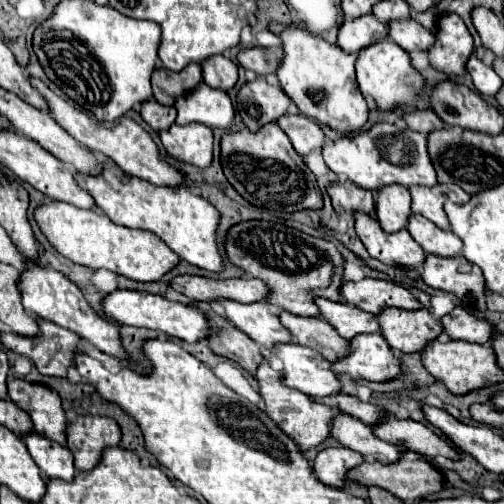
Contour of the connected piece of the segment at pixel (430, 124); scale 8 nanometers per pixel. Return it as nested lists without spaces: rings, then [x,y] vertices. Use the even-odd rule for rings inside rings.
[[[413,110],[413,112],[405,112],[401,116],[405,120],[405,124],[415,130],[415,132],[423,132],[423,134],[429,134],[437,128],[443,128],[445,124],[437,118],[437,114],[433,114],[431,110]]]

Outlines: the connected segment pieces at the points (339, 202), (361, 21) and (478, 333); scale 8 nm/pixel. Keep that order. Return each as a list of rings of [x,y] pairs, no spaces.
[[[331,182],[327,186],[327,194],[331,196],[331,202],[333,202],[333,208],[337,212],[367,212],[367,214],[375,214],[373,210],[373,192],[365,190],[365,188],[359,188],[357,184],[353,182]]]
[[[373,14],[359,16],[357,20],[343,20],[337,34],[337,44],[345,52],[359,52],[361,48],[383,40],[387,36],[387,26],[381,24]]]
[[[455,306],[453,312],[443,316],[441,324],[451,338],[477,344],[489,344],[497,332],[497,328],[491,322],[475,318],[461,306]]]

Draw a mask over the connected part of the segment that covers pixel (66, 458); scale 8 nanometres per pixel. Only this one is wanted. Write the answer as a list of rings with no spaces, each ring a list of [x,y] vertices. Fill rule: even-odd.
[[[35,430],[29,432],[29,436],[23,436],[23,440],[31,458],[35,460],[45,478],[61,478],[67,482],[73,480],[77,470],[73,466],[73,454],[69,452],[69,448],[51,442]]]

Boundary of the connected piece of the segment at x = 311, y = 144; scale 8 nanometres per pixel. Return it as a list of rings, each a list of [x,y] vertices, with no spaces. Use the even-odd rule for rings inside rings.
[[[301,114],[281,116],[281,120],[277,120],[277,126],[283,128],[283,132],[289,136],[293,148],[299,154],[307,154],[325,144],[323,130],[319,128],[317,122],[313,122],[307,116],[301,116]]]

